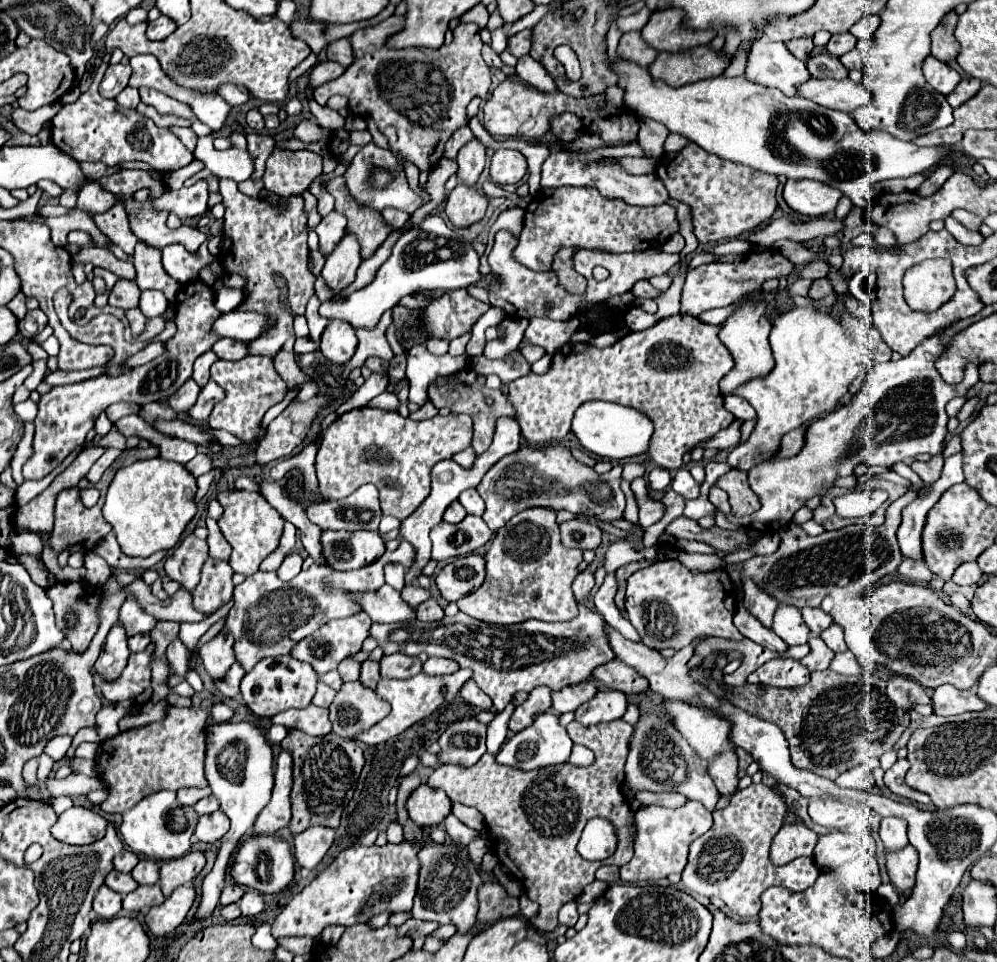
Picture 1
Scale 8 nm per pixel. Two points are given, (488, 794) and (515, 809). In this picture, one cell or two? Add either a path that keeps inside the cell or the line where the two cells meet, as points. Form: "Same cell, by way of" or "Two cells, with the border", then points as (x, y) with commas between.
Same cell, by way of (501, 805)

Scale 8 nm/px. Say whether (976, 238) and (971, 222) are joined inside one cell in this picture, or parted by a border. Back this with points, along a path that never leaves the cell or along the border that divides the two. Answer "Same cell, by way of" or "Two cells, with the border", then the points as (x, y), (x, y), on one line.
Two cells, with the border (951, 216), (953, 217), (953, 219), (956, 219), (959, 223), (961, 223), (963, 227), (966, 227), (969, 231), (979, 231)

